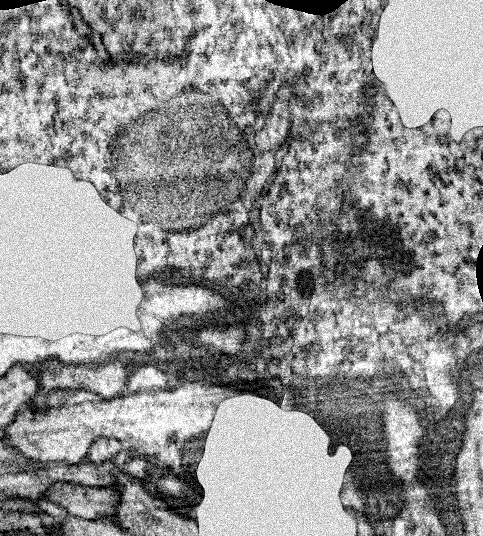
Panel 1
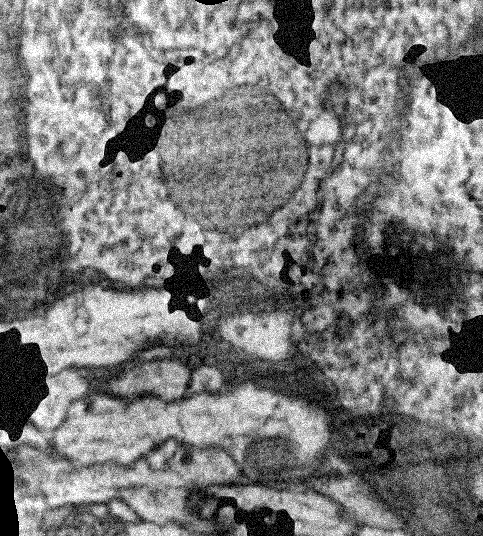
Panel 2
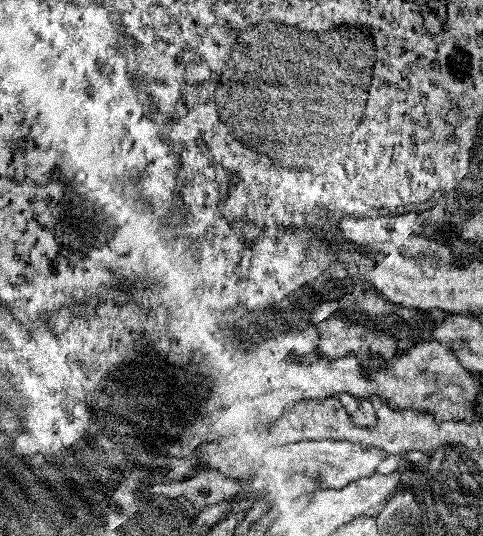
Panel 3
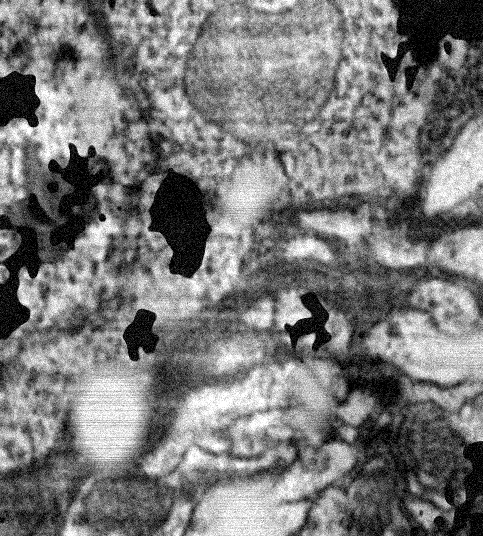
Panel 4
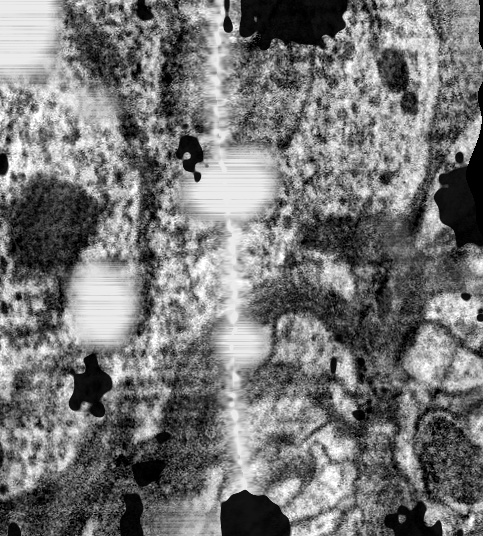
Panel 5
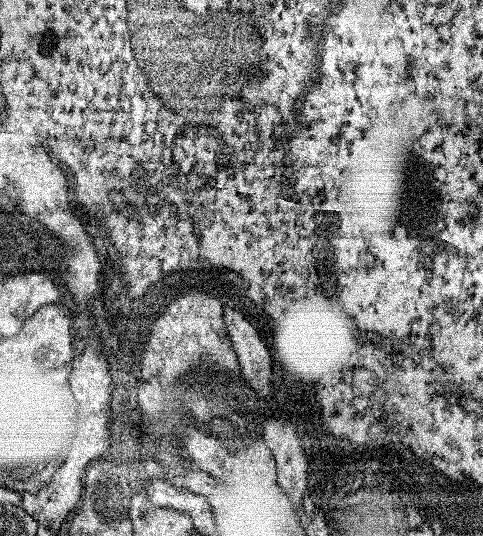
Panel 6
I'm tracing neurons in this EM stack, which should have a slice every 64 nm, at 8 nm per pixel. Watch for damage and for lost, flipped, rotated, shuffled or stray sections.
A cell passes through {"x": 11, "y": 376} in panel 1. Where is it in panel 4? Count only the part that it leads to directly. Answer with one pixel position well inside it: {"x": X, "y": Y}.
{"x": 455, "y": 310}

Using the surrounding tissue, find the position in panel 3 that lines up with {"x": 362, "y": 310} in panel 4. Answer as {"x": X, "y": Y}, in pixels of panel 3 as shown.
{"x": 393, "y": 348}

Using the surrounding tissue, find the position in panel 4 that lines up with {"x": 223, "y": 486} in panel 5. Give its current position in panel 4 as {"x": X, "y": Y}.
{"x": 206, "y": 482}

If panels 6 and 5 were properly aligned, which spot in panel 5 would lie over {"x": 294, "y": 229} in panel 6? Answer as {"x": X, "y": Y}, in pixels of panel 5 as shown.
{"x": 192, "y": 244}

